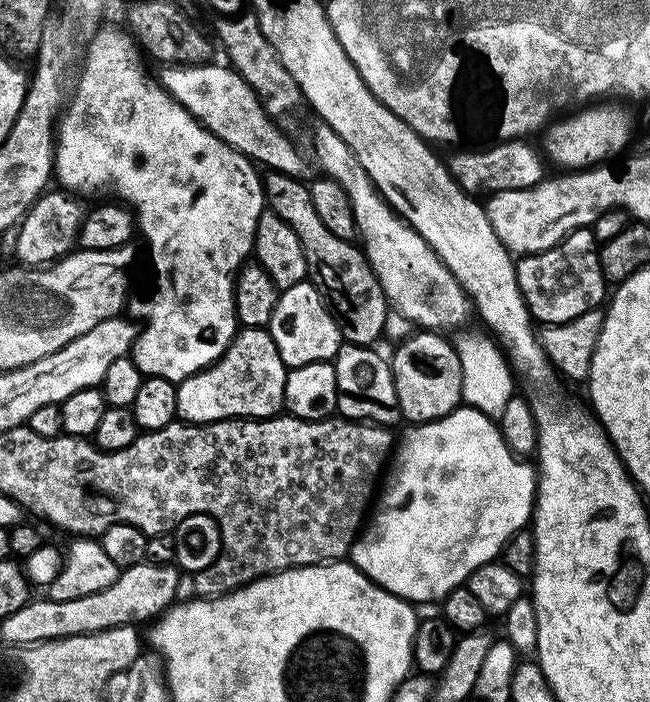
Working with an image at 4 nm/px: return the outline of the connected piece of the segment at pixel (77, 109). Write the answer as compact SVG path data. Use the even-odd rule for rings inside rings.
M100 26L91 33L92 41L89 42L88 49L84 52L84 65L80 68L80 77L77 78L76 89L72 92L72 101L70 99L67 101L66 107L63 109L64 117L59 117L54 128L54 176L56 180L60 179L59 187L61 189L73 190L78 194L80 191L90 188L109 188L114 194L112 196L123 201L134 213L135 227L138 229L139 235L144 235L144 240L148 243L148 260L152 263L152 305L148 308L148 317L145 318L144 325L139 325L130 347L130 355L136 368L142 374L161 376L167 380L179 382L220 359L238 331L236 307L232 298L232 281L236 275L236 269L253 251L256 222L266 208L264 185L261 173L256 173L257 165L253 161L218 139L206 125L200 124L192 117L190 110L183 108L164 89L164 85L160 83L159 79L152 77L151 80L144 73L144 64L140 61L142 52L137 41L123 27L121 28L102 28Z

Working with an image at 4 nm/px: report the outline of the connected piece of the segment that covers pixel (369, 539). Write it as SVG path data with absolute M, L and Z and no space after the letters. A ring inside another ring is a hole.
M461 406L440 420L427 420L409 428L412 429L401 440L399 437L395 445L386 472L388 485L381 496L379 493L370 519L353 542L350 560L395 596L409 602L440 602L461 587L478 566L493 563L513 536L529 527L536 506L538 472L529 461L528 465L516 457L519 455L508 447L493 417L485 416L477 408Z

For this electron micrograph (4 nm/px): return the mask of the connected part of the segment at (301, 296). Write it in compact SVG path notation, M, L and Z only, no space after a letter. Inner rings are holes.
M305 278L277 295L268 323L266 325L278 354L288 368L297 368L312 361L335 361L342 343L340 327L334 322L328 305L318 294L311 280Z

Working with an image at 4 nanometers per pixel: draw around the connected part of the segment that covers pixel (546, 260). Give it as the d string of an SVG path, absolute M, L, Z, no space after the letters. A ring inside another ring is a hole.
M591 227L574 229L553 248L521 255L516 260L516 281L528 313L540 326L565 324L591 308L600 308L606 300L606 281L600 265L598 241Z

